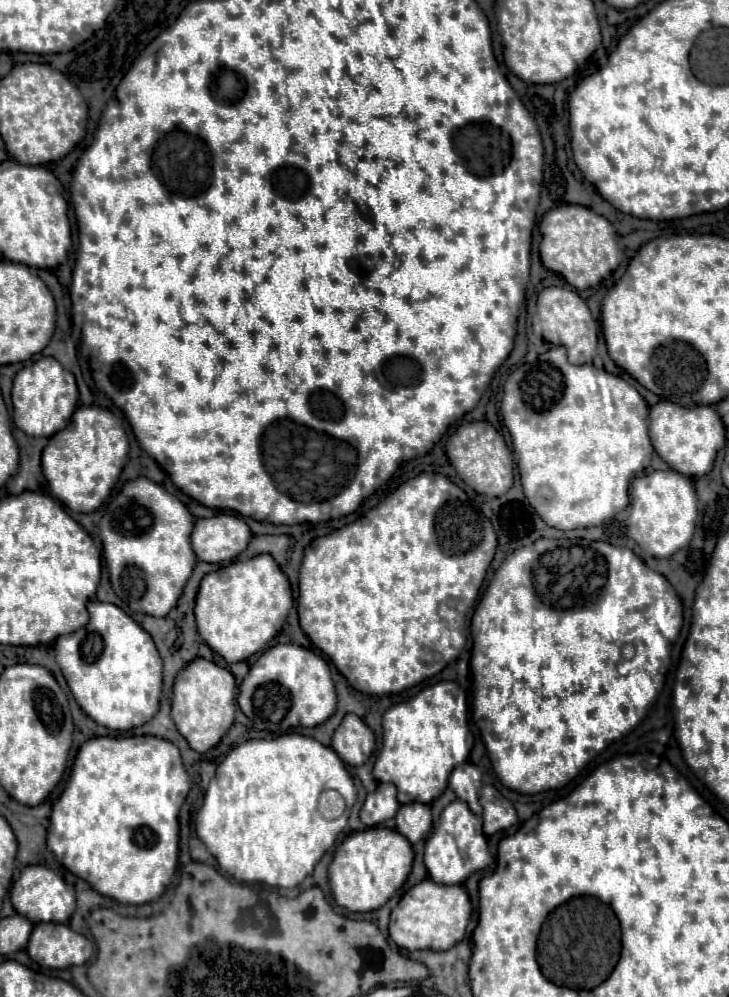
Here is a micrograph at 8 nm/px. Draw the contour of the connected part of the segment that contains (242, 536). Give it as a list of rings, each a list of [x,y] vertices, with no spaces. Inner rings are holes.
[[[218,514],[212,518],[196,520],[192,530],[192,548],[202,562],[226,562],[234,560],[242,550],[246,550],[252,532],[240,516]]]

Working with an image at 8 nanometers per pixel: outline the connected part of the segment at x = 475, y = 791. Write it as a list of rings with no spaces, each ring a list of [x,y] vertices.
[[[464,762],[460,764],[452,774],[448,786],[456,792],[456,796],[470,806],[470,810],[476,816],[482,816],[482,806],[478,802],[480,796],[480,786],[482,786],[482,772],[472,764]]]

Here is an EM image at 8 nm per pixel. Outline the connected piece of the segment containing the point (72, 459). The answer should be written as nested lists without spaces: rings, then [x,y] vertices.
[[[82,406],[74,412],[70,424],[62,432],[50,438],[48,446],[42,452],[42,472],[44,472],[44,478],[48,480],[50,492],[64,506],[68,506],[72,512],[94,512],[96,508],[100,508],[100,504],[108,498],[110,490],[114,488],[126,464],[126,458],[128,458],[128,438],[122,428],[122,418],[98,406]]]

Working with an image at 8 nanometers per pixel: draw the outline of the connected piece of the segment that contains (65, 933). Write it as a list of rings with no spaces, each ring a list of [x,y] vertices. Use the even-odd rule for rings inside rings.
[[[36,924],[28,942],[28,956],[50,970],[82,966],[92,954],[92,944],[68,924]]]

